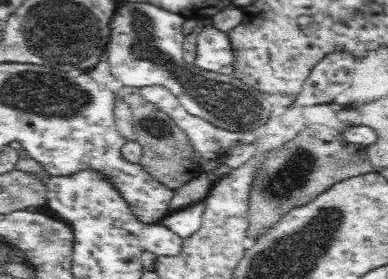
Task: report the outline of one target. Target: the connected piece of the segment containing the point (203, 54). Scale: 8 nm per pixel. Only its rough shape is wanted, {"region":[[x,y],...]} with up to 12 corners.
{"region":[[205,25],[194,66],[232,75],[227,34]]}

